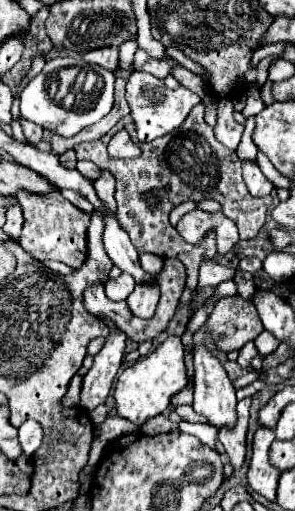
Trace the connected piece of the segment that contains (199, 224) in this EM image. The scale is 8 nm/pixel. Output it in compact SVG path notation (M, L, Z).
M201 210L187 212L177 224L177 232L189 244L199 244L207 232L215 232L217 234L217 254L227 254L239 240L235 222L231 222L221 212L213 212L213 214L201 212Z

